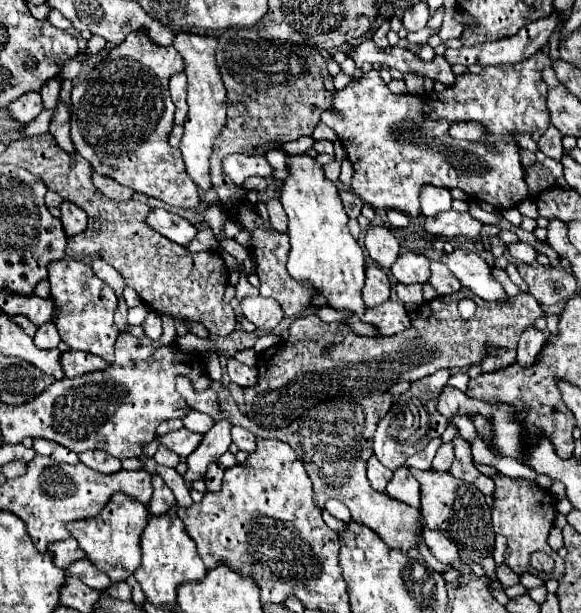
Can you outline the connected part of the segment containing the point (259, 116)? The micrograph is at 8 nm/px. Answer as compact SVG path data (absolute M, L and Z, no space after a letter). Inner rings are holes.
M252 28L226 30L218 38L216 60L228 90L228 124L216 140L210 176L220 200L230 206L244 200L246 188L236 186L222 172L223 158L234 153L266 154L284 142L310 136L320 114L332 108L334 86L318 48L290 40L266 40Z

